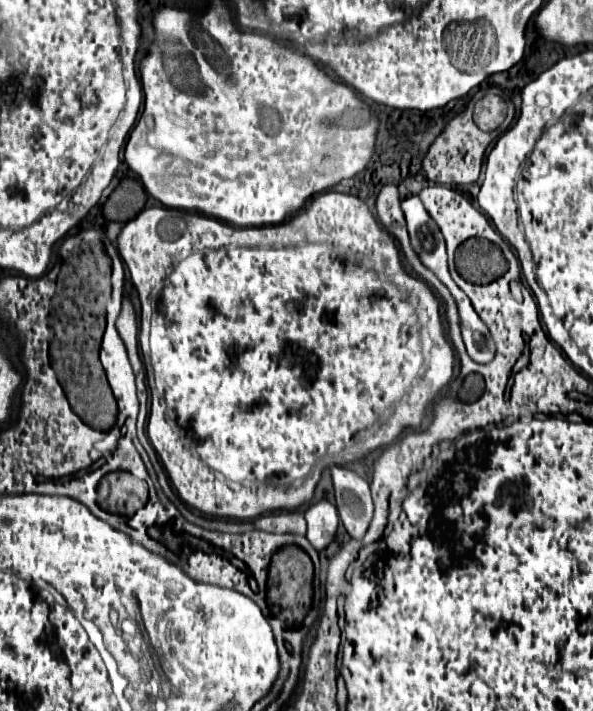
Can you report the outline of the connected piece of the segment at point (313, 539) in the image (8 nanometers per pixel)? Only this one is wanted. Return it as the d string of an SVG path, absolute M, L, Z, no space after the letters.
M317 501L311 503L305 511L307 521L307 539L315 549L325 549L327 543L335 537L339 515L333 503L329 501Z

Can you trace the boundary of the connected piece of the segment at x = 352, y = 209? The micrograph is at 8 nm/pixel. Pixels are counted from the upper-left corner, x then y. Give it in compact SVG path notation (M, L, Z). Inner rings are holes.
M329 190L327 193L315 195L307 203L307 207L303 207L292 217L281 225L273 225L273 227L241 228L231 227L219 219L193 213L193 211L179 211L169 207L147 207L135 219L125 223L117 239L119 253L131 273L131 281L141 299L139 344L151 395L150 415L146 427L149 441L159 453L163 467L171 479L173 488L177 489L178 496L187 505L199 509L201 513L210 517L245 521L245 519L255 519L257 515L267 511L299 507L303 501L311 499L313 487L319 481L319 475L321 475L321 469L325 467L327 457L331 459L331 463L343 463L345 459L347 461L359 459L381 445L394 442L406 429L418 429L422 425L430 404L453 377L456 354L453 346L449 345L449 341L443 335L437 297L433 295L433 291L427 287L425 281L405 273L396 241L393 241L393 237L375 221L375 217L371 215L371 211L361 199L348 193ZM331 363L333 363L333 377L321 377L321 375L331 375L327 373L331 369L329 367ZM213 471L221 473L225 479L233 483L241 483L241 481L245 483L241 485L241 489L231 489L225 481L217 479Z

